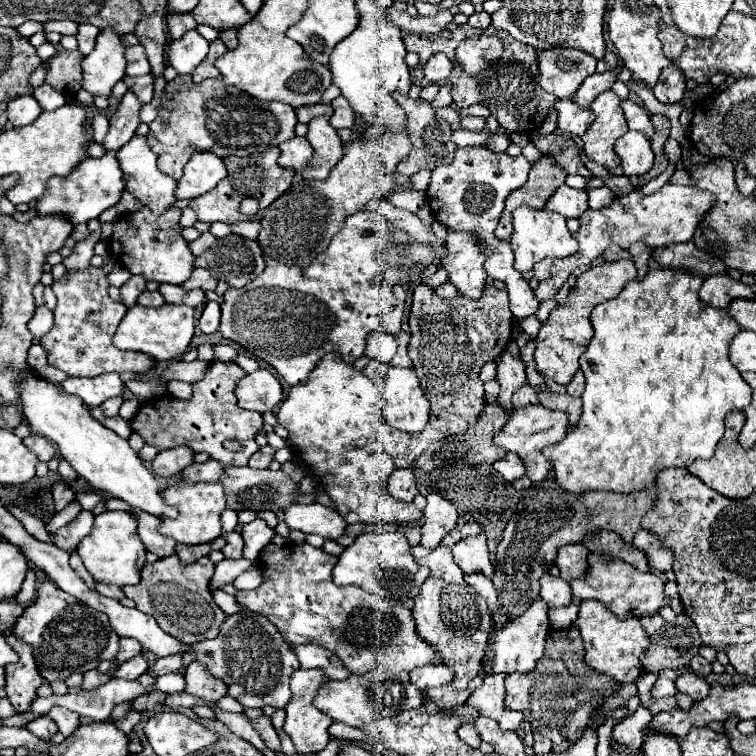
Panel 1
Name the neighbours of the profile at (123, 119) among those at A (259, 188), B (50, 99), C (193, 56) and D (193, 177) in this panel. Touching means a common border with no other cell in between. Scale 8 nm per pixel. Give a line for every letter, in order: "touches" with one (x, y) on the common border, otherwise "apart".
A: apart
B: apart
C: apart
D: apart

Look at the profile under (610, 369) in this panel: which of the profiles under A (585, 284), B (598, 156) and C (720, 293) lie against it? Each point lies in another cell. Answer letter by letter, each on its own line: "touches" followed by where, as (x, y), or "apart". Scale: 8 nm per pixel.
A: touches (591, 323)
B: apart
C: touches (704, 302)

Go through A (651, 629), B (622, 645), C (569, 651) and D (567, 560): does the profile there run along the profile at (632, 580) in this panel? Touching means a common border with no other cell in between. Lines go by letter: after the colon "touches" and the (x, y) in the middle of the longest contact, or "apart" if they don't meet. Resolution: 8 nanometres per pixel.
A: touches (648, 614)
B: touches (610, 611)
C: apart
D: touches (587, 571)

